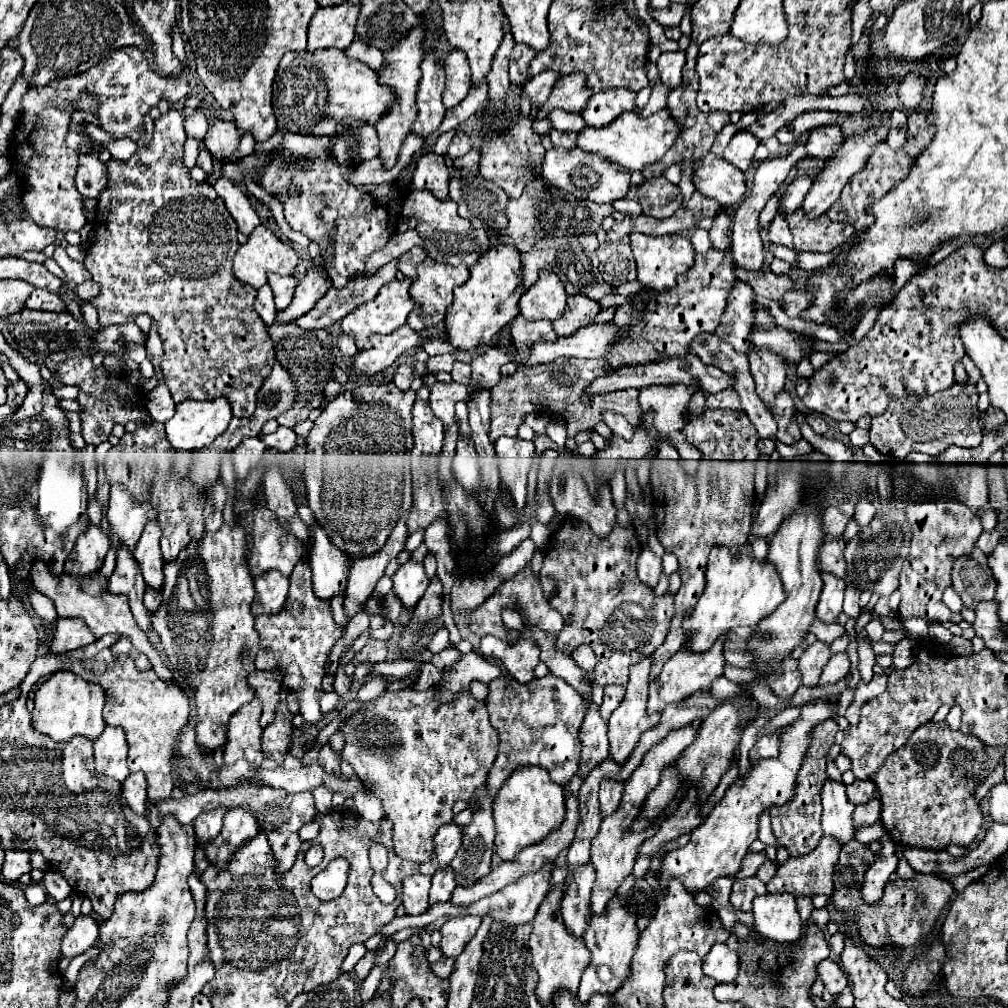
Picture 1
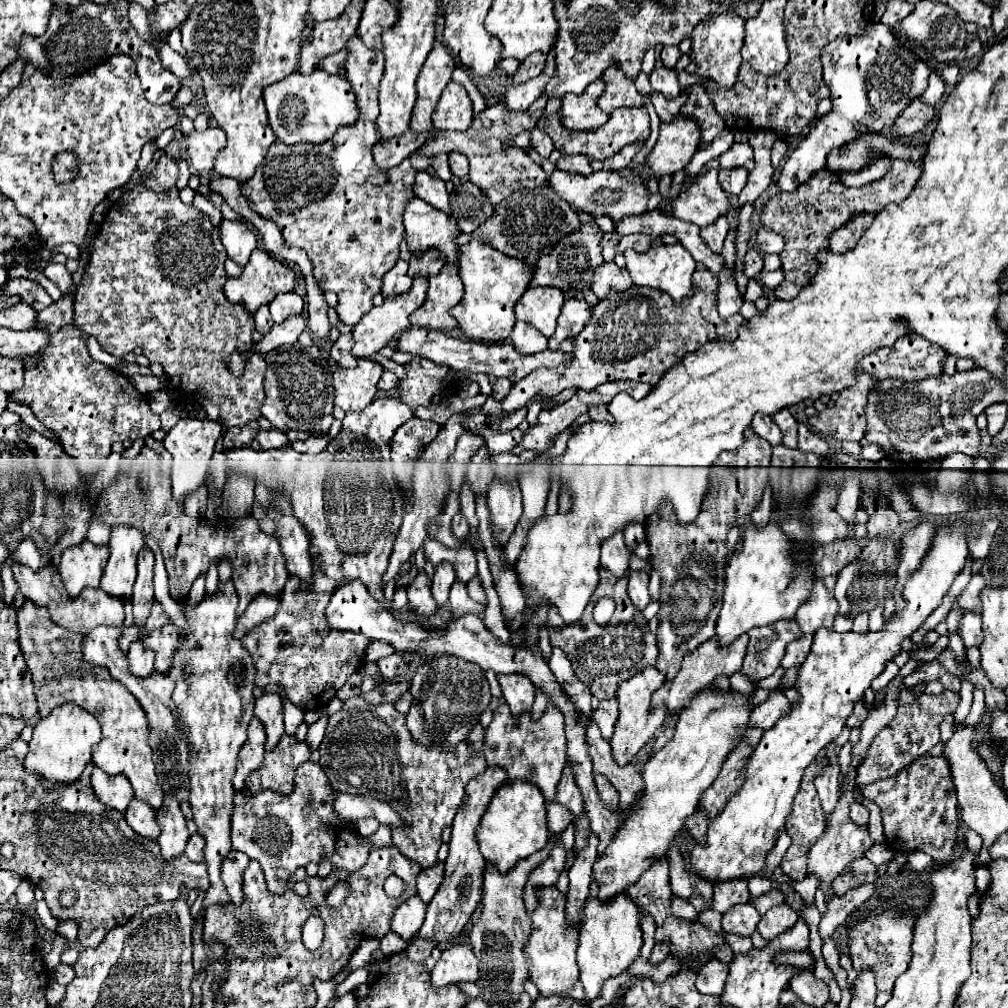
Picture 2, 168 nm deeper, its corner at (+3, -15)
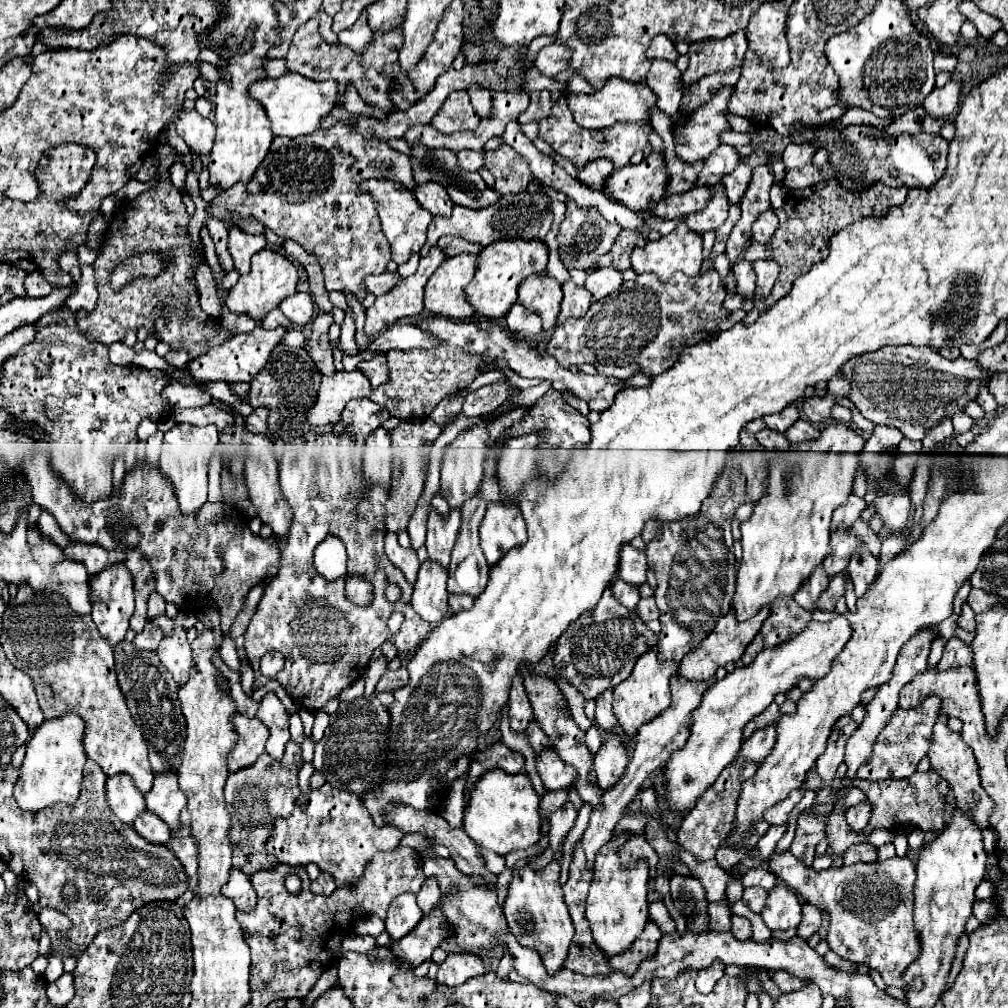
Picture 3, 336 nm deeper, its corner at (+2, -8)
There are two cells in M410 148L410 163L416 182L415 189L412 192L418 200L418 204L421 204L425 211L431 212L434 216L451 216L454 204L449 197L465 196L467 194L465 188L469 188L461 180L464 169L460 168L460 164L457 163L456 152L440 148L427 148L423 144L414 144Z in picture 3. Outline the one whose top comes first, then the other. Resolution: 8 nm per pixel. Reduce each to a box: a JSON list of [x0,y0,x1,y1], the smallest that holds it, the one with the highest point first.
[[410,144,469,196],[412,181,454,216]]

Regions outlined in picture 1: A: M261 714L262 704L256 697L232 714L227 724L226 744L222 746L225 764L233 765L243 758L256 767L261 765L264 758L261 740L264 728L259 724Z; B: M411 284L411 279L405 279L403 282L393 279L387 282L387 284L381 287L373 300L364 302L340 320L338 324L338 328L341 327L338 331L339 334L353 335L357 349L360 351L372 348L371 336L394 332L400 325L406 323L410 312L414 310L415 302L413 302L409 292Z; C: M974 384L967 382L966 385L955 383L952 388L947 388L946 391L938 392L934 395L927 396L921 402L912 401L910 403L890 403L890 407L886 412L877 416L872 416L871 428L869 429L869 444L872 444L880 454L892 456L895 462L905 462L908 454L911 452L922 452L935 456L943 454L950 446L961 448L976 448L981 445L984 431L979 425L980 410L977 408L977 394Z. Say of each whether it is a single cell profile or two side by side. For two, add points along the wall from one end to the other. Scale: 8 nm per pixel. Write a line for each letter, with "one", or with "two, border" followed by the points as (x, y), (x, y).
A: one
B: one
C: one

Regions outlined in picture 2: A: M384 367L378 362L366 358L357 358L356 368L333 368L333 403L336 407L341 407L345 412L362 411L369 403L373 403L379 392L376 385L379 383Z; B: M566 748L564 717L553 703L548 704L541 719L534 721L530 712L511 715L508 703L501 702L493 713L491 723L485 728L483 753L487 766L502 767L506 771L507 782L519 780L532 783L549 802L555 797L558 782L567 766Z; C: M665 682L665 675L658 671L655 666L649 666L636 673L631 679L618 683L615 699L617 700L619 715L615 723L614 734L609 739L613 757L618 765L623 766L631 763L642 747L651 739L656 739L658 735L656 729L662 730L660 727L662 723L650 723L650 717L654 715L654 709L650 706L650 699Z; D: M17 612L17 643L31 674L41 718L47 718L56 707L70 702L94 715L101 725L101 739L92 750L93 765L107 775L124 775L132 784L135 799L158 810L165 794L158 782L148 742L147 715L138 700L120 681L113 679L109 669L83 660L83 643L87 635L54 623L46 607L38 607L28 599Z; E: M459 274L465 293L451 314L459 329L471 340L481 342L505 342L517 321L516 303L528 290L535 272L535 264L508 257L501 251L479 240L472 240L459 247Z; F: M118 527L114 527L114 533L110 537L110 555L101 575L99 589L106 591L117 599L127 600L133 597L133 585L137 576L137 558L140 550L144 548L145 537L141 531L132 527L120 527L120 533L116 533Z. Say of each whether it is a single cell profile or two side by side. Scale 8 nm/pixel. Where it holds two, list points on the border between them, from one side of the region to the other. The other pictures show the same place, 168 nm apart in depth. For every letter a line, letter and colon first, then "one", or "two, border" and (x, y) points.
A: one
B: one
C: one
D: one
E: one
F: one

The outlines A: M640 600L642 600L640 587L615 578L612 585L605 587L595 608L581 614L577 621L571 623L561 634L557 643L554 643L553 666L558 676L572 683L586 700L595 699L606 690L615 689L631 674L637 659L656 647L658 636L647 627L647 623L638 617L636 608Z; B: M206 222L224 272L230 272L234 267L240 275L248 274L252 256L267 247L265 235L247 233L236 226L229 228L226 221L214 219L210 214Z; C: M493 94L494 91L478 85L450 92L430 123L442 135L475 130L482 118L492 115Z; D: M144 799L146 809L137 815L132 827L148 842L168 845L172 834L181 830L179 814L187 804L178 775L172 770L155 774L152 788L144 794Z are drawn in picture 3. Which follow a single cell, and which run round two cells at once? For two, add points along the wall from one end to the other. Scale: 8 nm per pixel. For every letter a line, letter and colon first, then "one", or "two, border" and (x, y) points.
A: two, border (612, 585), (612, 593), (624, 605), (635, 610)
B: two, border (229, 228), (227, 233), (227, 249), (234, 266)
C: two, border (467, 89), (470, 103), (481, 118)
D: two, border (146, 809), (157, 815), (165, 823), (171, 834)

